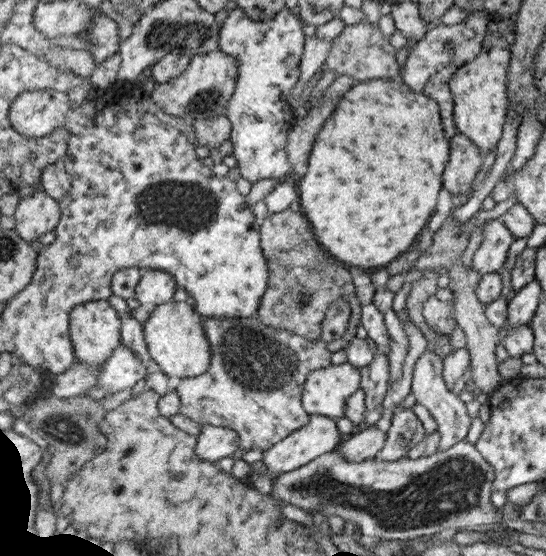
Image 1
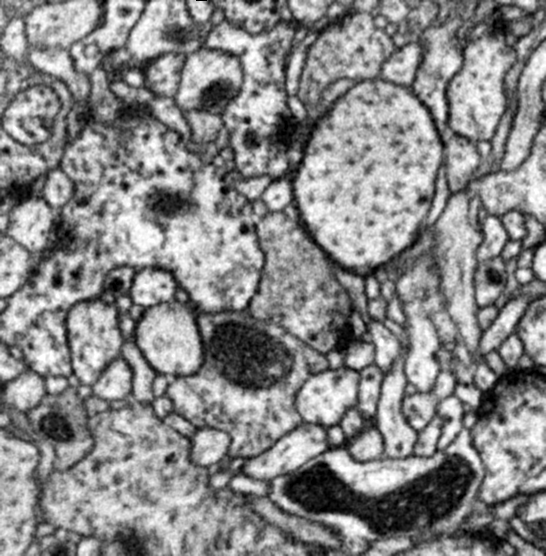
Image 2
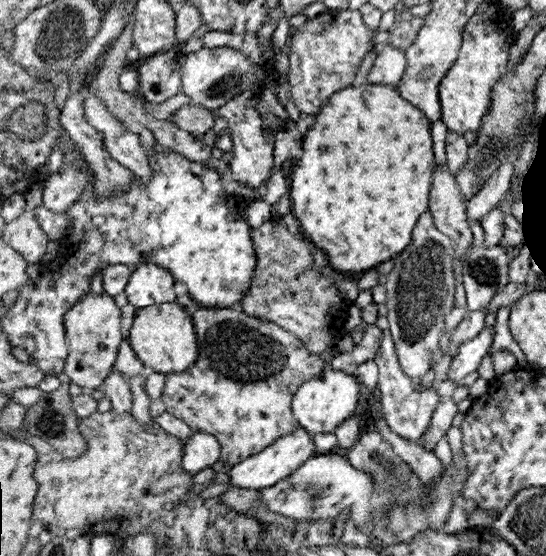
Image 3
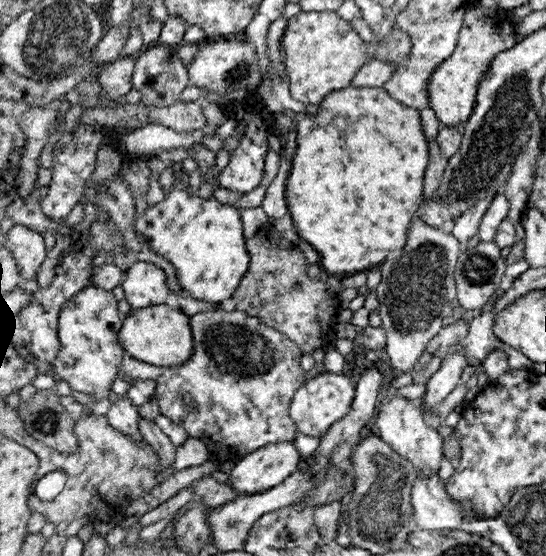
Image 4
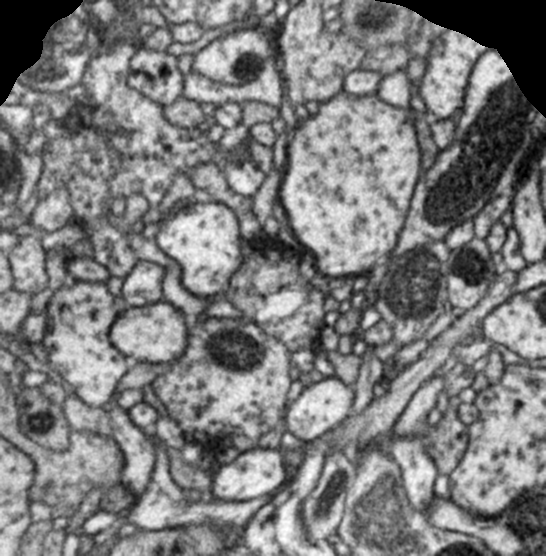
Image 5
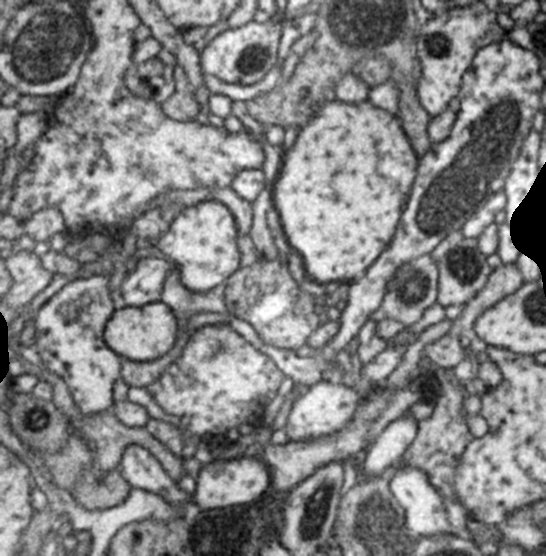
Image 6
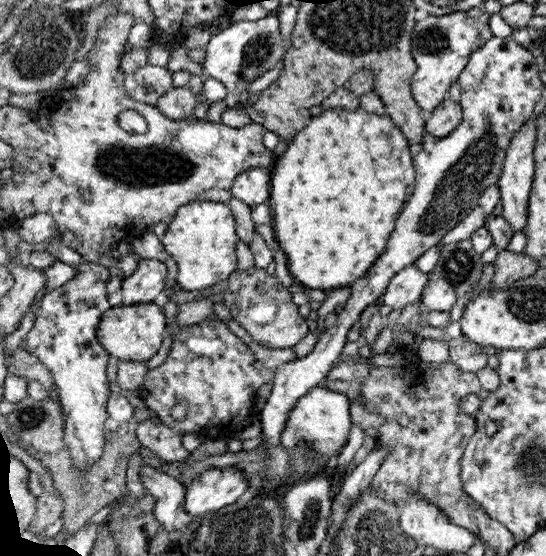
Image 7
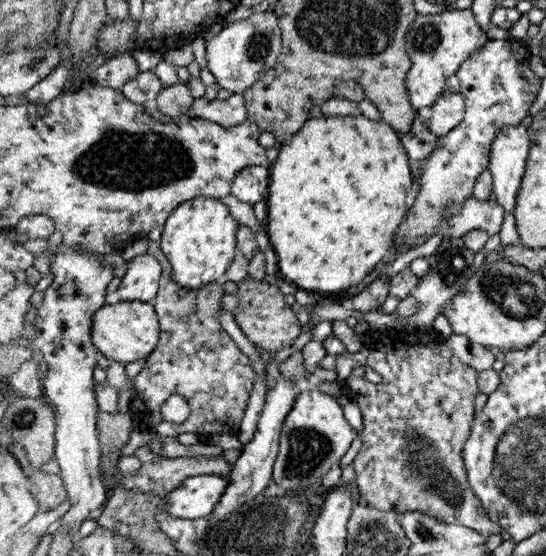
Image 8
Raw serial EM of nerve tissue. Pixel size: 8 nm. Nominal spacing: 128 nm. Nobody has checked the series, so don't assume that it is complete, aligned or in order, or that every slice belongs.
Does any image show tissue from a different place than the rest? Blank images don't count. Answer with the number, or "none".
none

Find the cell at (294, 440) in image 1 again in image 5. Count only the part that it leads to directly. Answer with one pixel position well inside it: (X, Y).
(253, 474)

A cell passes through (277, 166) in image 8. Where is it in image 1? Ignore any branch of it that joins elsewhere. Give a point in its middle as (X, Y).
(374, 178)

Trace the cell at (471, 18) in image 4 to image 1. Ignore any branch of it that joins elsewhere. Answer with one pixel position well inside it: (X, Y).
(480, 88)

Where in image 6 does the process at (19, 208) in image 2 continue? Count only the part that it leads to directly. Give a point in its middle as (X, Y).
(32, 278)

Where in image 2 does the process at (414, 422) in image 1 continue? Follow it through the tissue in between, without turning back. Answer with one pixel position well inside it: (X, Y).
(400, 439)

